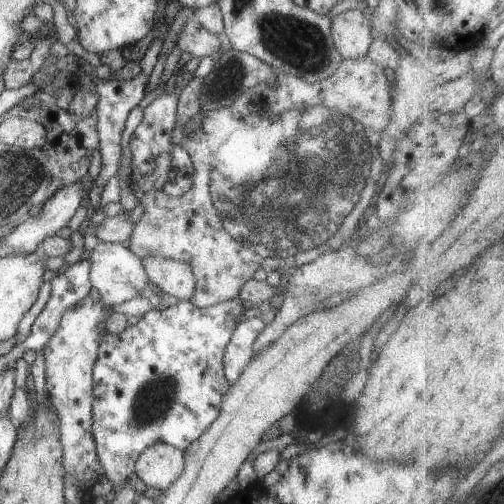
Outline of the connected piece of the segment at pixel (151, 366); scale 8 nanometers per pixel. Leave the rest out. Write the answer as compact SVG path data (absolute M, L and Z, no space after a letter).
M238 297L202 308L183 300L163 310L152 307L133 326L128 325L119 334L105 332L102 336L92 367L92 432L95 453L113 490L119 490L134 473L134 463L141 450L163 443L184 452L217 418L228 388L223 374L223 350L237 326L235 318L243 311Z

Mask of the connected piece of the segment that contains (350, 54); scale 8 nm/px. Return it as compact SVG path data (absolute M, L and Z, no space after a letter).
M349 10L329 20L329 32L335 51L342 59L365 56L373 41L367 12Z

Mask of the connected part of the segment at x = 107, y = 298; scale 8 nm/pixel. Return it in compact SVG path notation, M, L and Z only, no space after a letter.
M98 242L88 256L89 261L89 283L90 287L97 290L103 306L113 306L141 296L141 290L149 284L148 277L145 275L141 259L132 254L126 244Z

